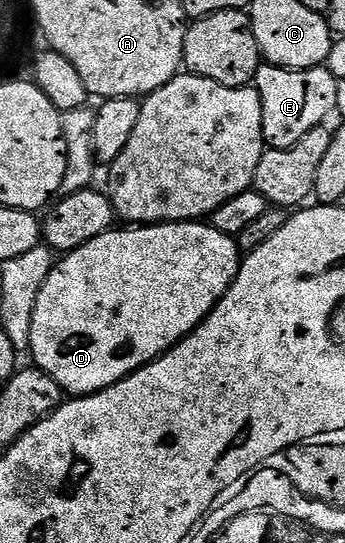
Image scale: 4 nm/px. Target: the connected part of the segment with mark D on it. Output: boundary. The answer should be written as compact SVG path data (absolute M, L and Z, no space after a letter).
M176 221L165 225L119 228L113 227L109 232L97 235L97 239L89 239L72 253L60 256L56 260L49 279L45 279L45 287L41 287L41 295L37 295L37 308L33 313L30 360L35 360L32 361L34 368L44 369L63 388L64 394L72 398L88 397L90 393L100 393L101 390L108 389L113 383L125 379L131 373L136 373L141 366L155 361L161 354L175 348L178 341L184 341L215 310L217 303L223 298L225 291L229 291L233 279L239 273L241 254L238 240L217 231L210 223Z

